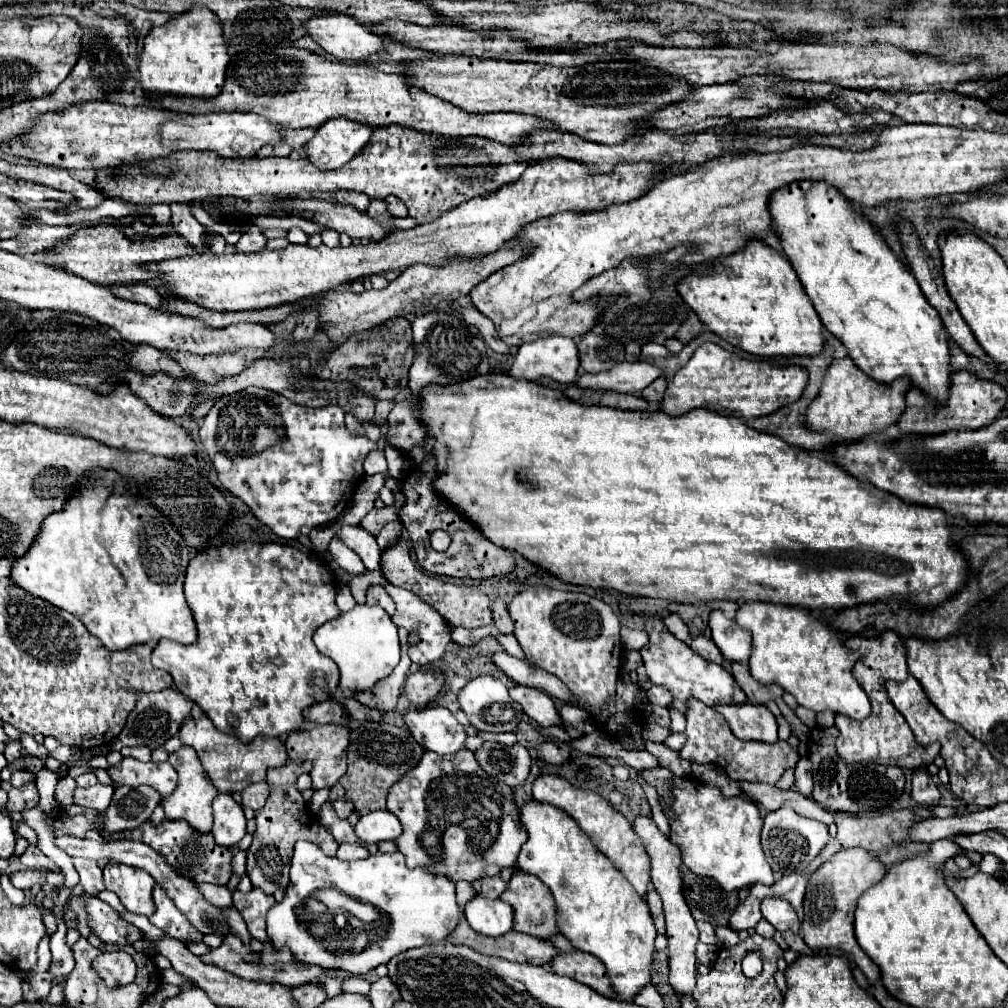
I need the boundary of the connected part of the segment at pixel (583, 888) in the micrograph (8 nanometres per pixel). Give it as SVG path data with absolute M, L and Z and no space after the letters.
M535 800L527 802L521 810L521 824L525 826L529 838L521 848L517 868L525 870L527 874L537 876L553 894L557 904L557 928L559 932L577 948L589 954L595 954L601 962L607 962L607 974L611 986L619 1000L633 1000L643 986L651 982L651 964L655 952L655 936L657 930L653 926L647 902L637 896L633 886L621 878L621 872L605 858L589 840L589 836L569 818L563 810L551 804L539 804Z

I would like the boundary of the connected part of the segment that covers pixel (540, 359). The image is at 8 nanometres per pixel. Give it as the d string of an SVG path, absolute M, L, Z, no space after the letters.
M549 336L521 344L509 376L517 380L537 380L549 376L561 384L573 384L579 368L579 350L571 338Z

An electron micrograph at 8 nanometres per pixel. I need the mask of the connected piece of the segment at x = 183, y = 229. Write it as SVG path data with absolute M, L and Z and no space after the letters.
M181 202L181 204L173 204L171 206L171 224L173 224L173 228L175 228L175 232L181 236L181 238L185 238L193 248L203 248L205 244L203 244L203 226L191 216L191 212L189 212L189 208L187 208L187 204L185 202Z

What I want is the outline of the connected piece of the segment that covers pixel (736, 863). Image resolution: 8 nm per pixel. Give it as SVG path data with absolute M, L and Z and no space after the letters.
M675 778L673 794L675 820L671 820L671 842L679 846L683 864L693 874L717 880L725 892L741 890L753 884L771 886L775 882L773 870L759 844L763 818L749 798L723 798L717 786L701 784L695 778Z

